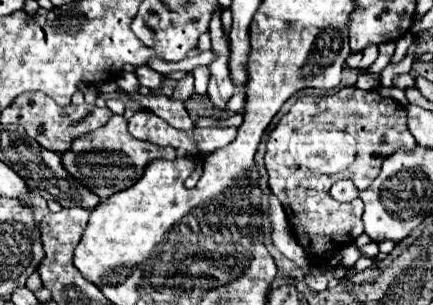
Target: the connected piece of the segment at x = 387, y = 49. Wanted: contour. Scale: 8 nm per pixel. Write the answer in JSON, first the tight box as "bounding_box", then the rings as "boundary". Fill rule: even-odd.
{"bounding_box":[353,42,395,75],"boundary":[[[385,42],[378,46],[379,56],[377,60],[368,69],[353,69],[358,71],[361,75],[363,74],[380,74],[382,70],[390,63],[391,57],[395,50],[395,42]]]}

